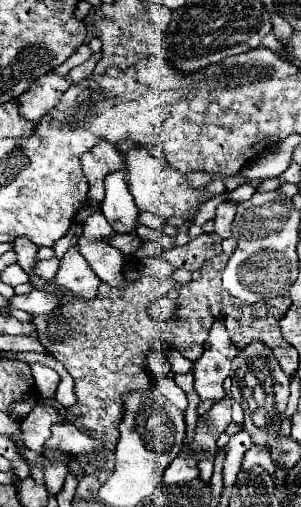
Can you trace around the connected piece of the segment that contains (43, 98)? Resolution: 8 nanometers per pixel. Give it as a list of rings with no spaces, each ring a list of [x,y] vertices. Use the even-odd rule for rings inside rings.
[[[49,72],[47,76],[37,78],[37,82],[33,82],[33,86],[17,98],[21,118],[25,118],[29,122],[37,122],[59,102],[59,98],[67,90],[67,86],[69,86],[69,82],[55,72]]]

